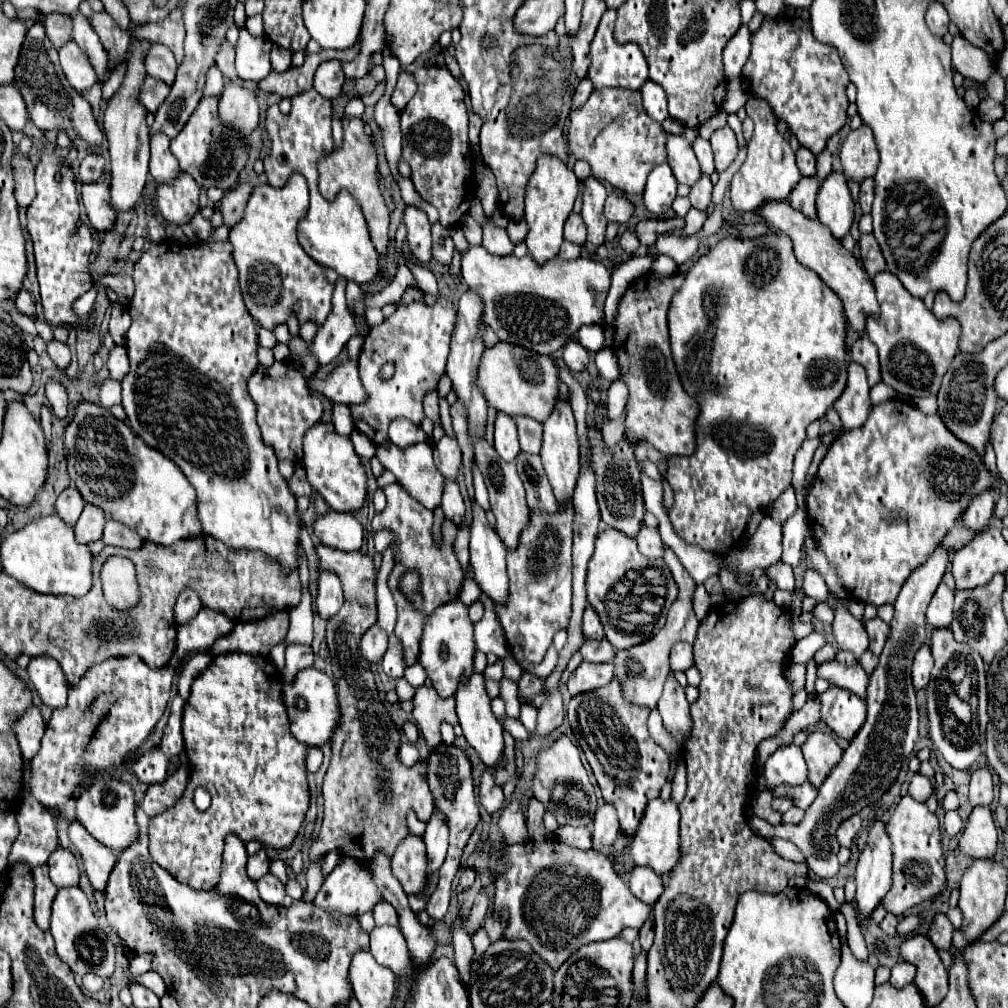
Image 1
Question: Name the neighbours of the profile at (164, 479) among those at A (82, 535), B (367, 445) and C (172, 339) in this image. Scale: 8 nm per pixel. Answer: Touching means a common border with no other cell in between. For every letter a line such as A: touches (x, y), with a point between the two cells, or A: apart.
A: touches (99, 509)
B: apart
C: touches (188, 484)

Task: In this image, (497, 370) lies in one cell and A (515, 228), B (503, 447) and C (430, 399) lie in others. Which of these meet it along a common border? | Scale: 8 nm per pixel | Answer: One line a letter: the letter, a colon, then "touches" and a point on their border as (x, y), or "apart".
A: apart
B: touches (505, 413)
C: apart

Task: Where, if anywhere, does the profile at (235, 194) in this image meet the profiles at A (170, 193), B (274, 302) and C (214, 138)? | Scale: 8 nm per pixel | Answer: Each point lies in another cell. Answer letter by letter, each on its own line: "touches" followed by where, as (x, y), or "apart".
A: apart
B: touches (243, 207)
C: touches (233, 186)

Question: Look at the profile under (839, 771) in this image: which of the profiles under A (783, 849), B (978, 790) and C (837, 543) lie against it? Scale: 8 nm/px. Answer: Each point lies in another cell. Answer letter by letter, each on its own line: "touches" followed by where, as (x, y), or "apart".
A: touches (796, 846)
B: apart
C: touches (913, 571)

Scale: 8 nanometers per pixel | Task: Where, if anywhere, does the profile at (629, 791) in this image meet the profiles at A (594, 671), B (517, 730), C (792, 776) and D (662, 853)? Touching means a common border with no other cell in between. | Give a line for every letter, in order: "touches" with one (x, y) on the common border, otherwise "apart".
A: touches (591, 689)
B: apart
C: apart
D: touches (641, 814)

